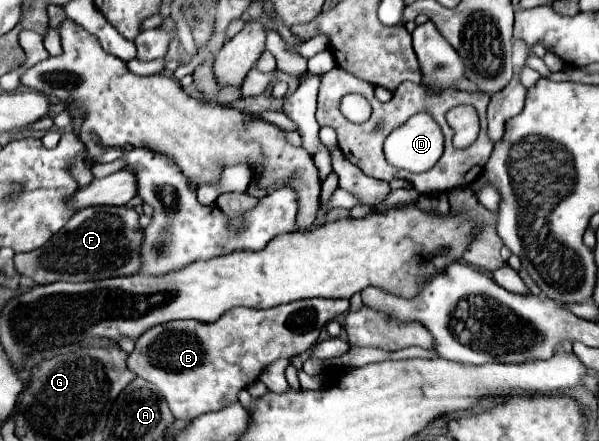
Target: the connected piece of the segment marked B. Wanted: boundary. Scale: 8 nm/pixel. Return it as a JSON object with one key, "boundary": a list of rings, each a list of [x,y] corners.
{"boundary":[[[302,299],[272,309],[234,307],[214,323],[202,323],[194,319],[170,321],[166,325],[160,323],[150,327],[136,339],[134,351],[128,355],[128,369],[160,389],[176,419],[196,419],[204,413],[220,411],[222,407],[236,403],[238,391],[244,389],[248,383],[256,381],[260,371],[272,361],[280,357],[288,359],[308,351],[318,341],[320,329],[328,321],[346,313],[348,307],[350,307],[348,299]]]}

